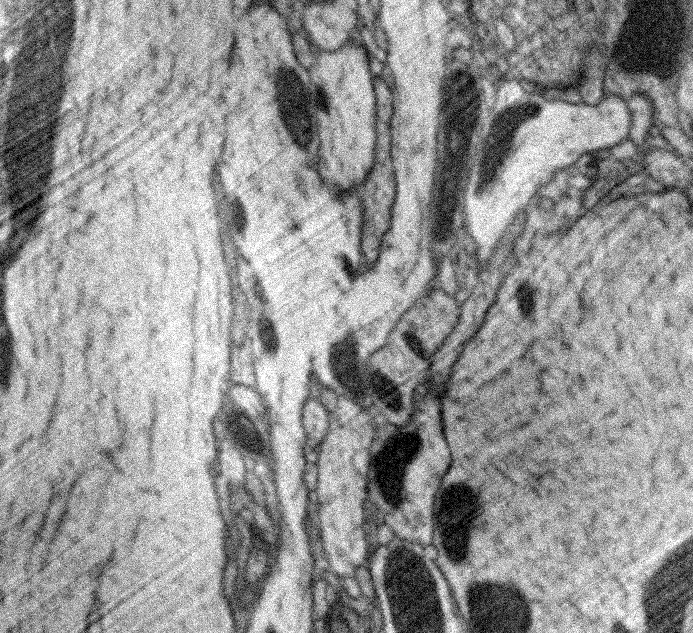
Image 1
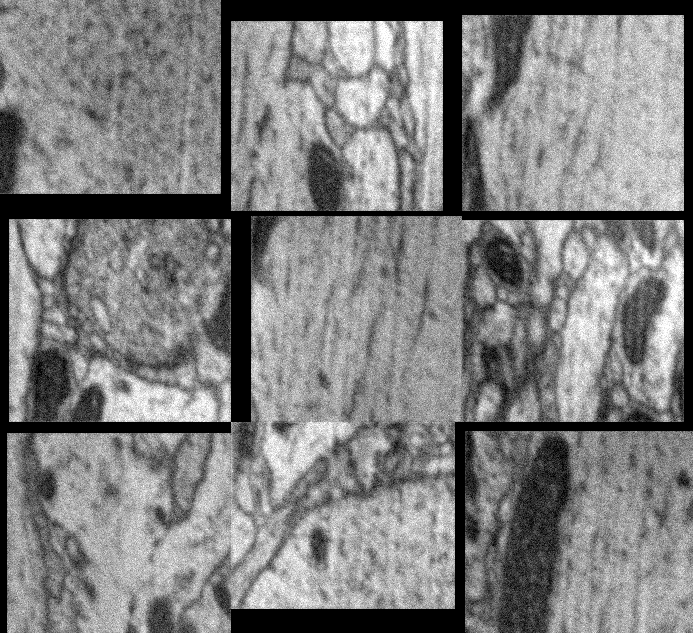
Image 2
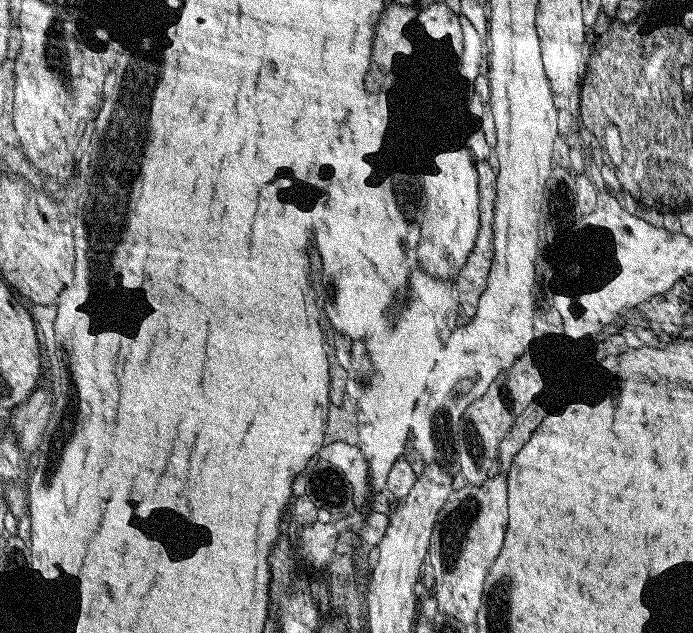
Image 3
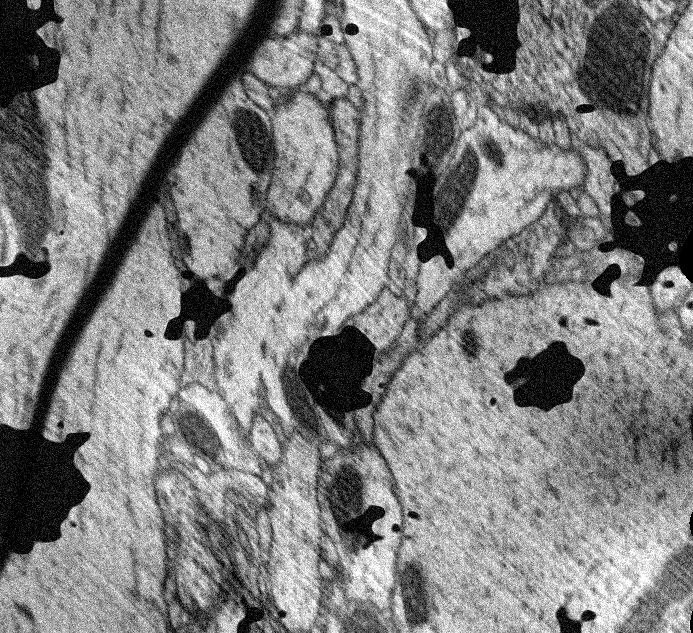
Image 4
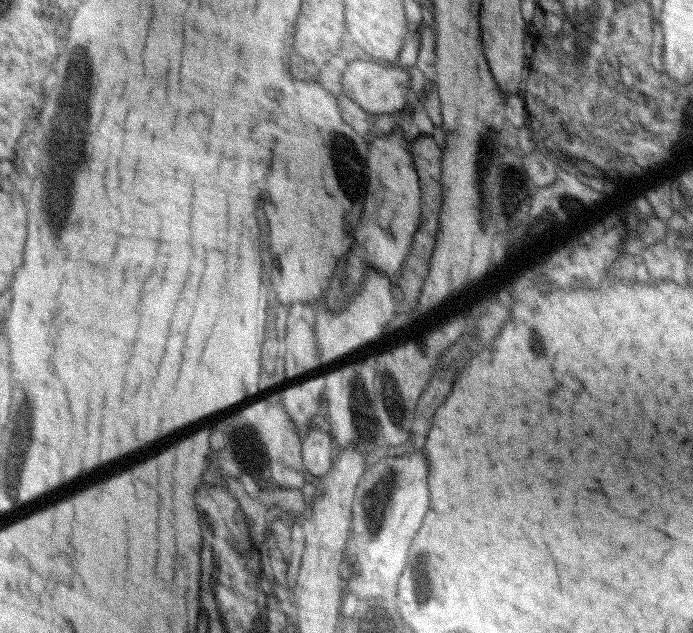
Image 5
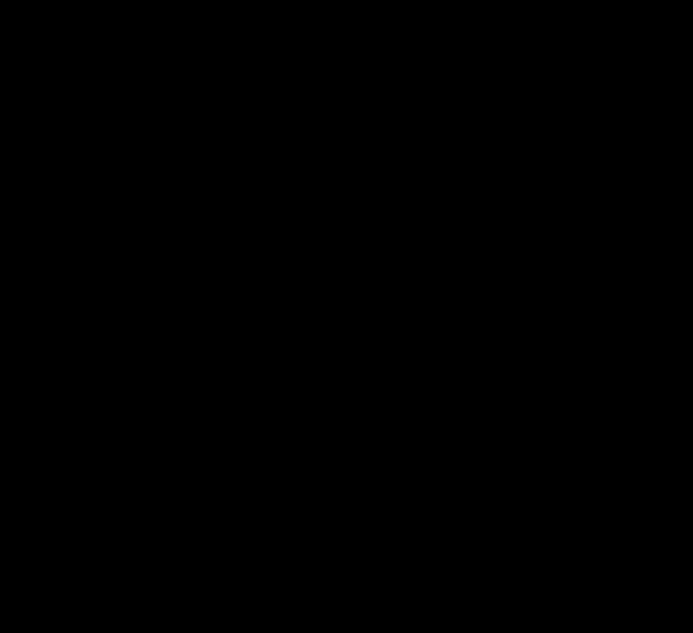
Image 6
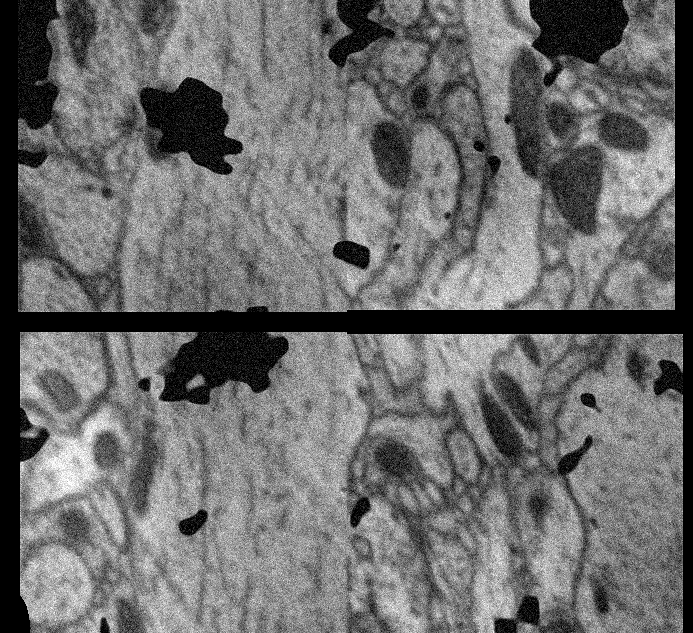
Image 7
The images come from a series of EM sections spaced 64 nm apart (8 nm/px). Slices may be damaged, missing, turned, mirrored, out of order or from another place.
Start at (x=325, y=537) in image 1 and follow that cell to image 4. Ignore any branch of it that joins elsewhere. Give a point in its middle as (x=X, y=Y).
(x=294, y=514)

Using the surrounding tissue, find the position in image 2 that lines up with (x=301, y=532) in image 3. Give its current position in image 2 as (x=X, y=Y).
(x=485, y=310)

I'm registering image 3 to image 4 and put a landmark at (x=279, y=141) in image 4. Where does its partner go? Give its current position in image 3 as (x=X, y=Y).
(x=434, y=198)

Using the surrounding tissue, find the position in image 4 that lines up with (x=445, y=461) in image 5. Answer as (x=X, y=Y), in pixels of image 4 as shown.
(x=404, y=469)

